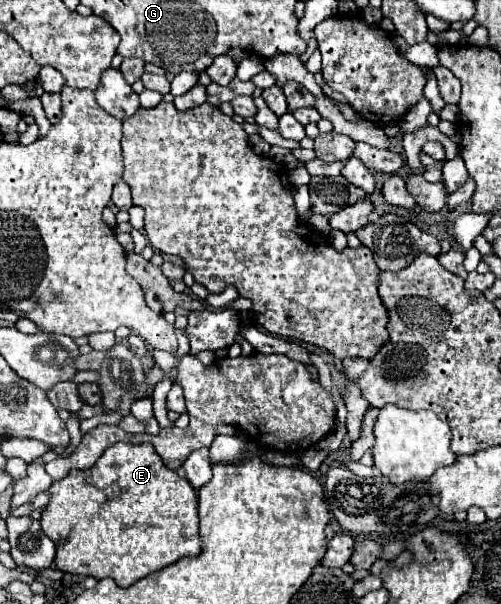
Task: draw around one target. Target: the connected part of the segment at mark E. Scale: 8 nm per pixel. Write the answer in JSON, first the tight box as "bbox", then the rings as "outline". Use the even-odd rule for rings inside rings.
{"bbox":[40,443,200,587],"outline":[[[116,443],[86,471],[70,471],[48,489],[50,501],[42,511],[40,525],[56,543],[54,563],[60,571],[72,575],[90,575],[96,579],[112,577],[120,587],[130,587],[138,579],[160,571],[182,557],[200,555],[198,537],[198,495],[178,471],[164,467],[152,443],[132,445]]]}

